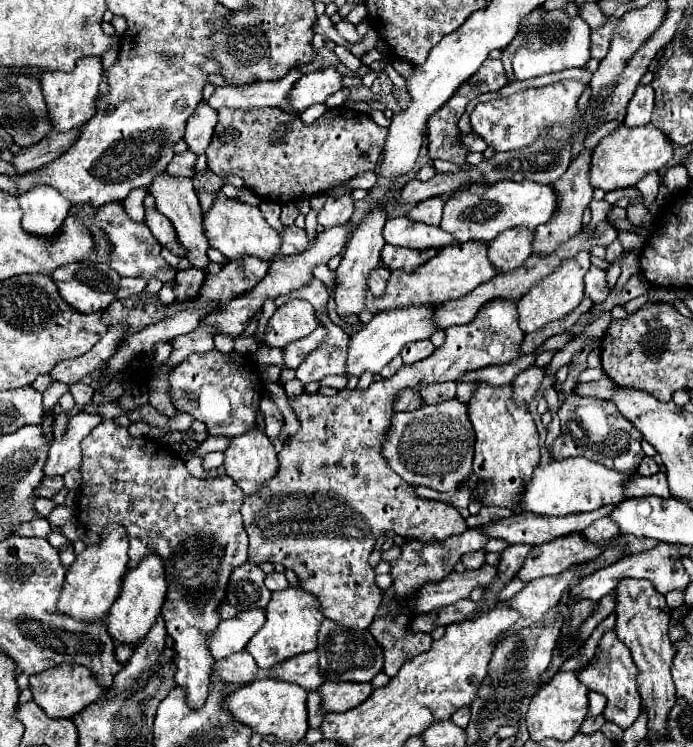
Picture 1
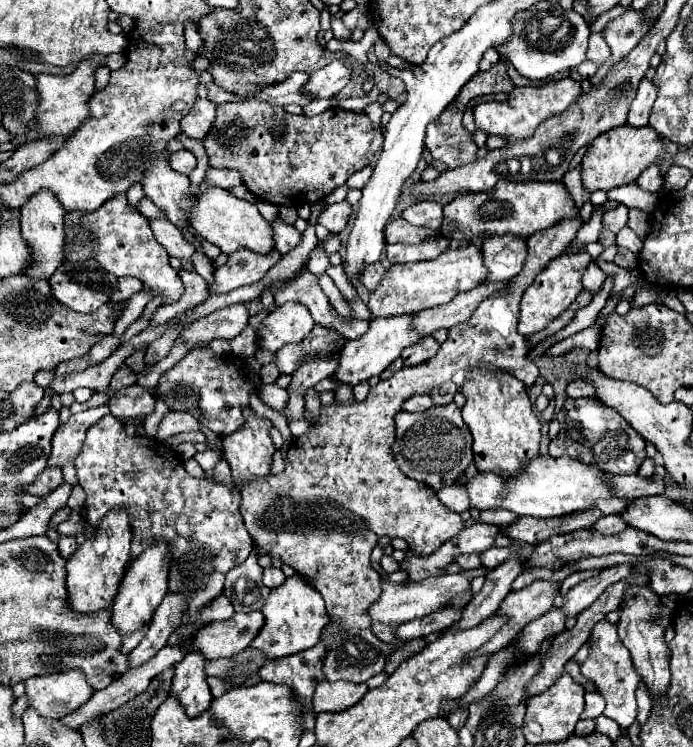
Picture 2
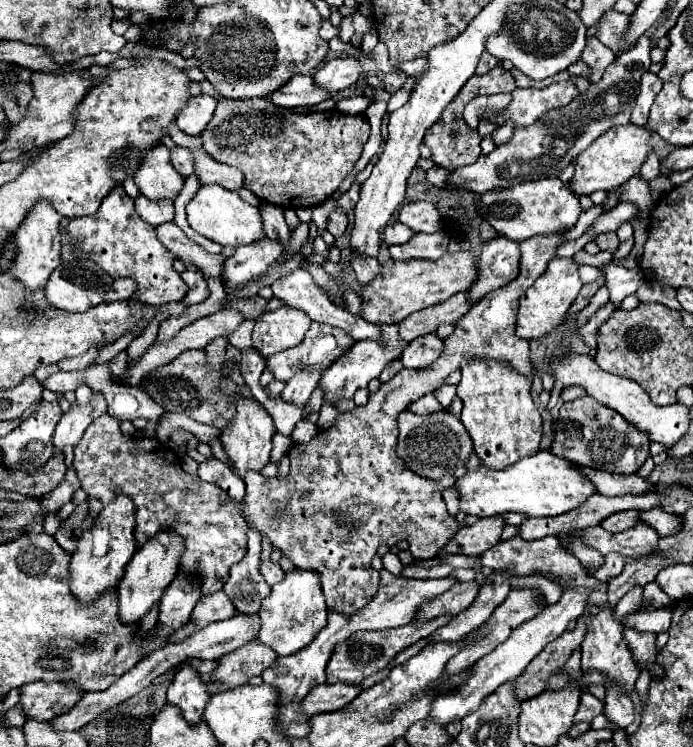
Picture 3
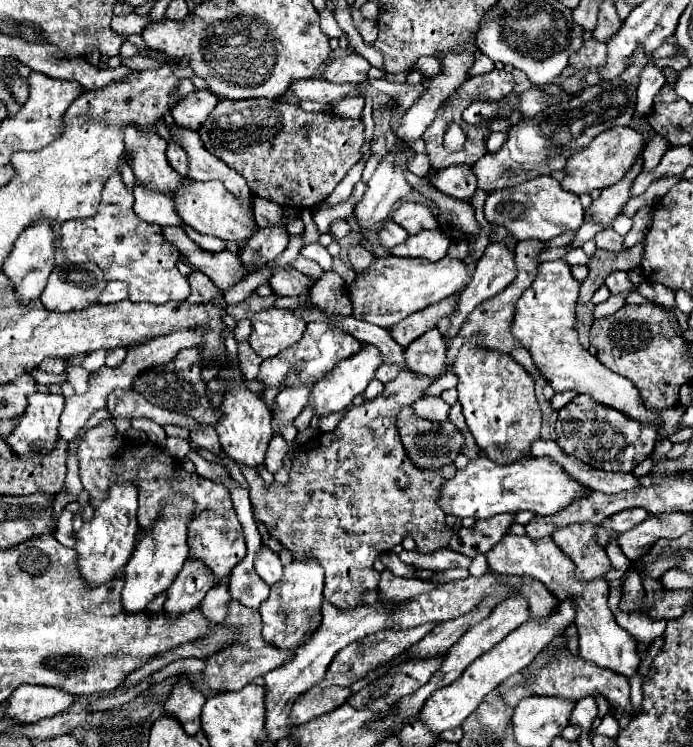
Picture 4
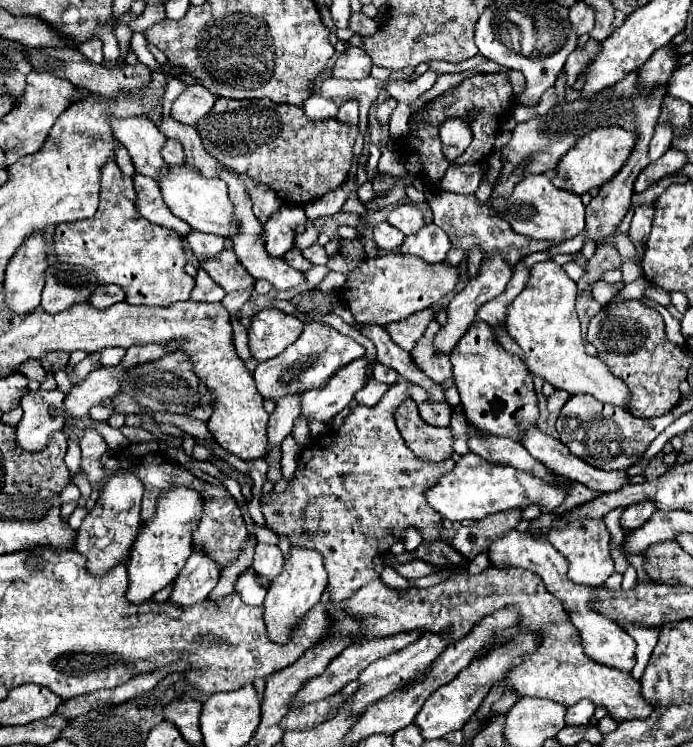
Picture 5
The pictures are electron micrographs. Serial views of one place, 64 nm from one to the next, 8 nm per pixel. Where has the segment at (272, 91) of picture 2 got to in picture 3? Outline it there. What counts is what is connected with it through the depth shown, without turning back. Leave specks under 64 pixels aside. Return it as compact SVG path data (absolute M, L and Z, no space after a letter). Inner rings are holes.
M294 76L288 84L284 84L280 90L268 96L274 104L284 108L298 108L298 106L316 106L322 100L334 98L334 94L328 94L328 90L320 90L316 86L312 76Z

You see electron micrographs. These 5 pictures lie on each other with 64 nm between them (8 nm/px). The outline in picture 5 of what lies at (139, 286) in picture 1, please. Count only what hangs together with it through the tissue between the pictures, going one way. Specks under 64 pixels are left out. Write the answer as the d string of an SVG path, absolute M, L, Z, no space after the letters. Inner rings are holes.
M98 286L88 304L92 304L98 310L104 310L122 300L124 300L124 290L120 290L120 286Z

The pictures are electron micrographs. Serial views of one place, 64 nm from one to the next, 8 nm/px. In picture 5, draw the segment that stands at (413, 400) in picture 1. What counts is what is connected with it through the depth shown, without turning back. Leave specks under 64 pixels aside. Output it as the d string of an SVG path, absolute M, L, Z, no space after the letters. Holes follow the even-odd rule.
M422 402L422 404L418 404L418 408L420 408L420 416L428 424L440 426L440 428L448 428L450 426L450 406L448 404Z

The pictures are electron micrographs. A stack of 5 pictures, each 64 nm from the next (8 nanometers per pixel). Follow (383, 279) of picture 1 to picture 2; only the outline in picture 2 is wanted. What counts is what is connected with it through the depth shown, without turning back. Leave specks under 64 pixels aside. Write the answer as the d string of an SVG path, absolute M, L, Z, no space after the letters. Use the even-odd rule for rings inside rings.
M376 262L372 266L364 266L364 270L360 272L360 282L368 290L374 290L378 286L378 282L382 280L382 276L384 276L384 266L380 262Z

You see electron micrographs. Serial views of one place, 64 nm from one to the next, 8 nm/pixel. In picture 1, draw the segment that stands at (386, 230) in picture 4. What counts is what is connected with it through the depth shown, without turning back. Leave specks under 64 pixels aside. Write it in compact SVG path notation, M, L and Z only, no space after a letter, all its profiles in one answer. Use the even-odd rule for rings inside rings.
M406 216L390 218L386 222L382 234L384 234L384 240L388 244L416 248L416 250L442 248L442 246L448 246L448 244L454 242L452 234L444 232L442 228L420 224L420 222L412 222Z

